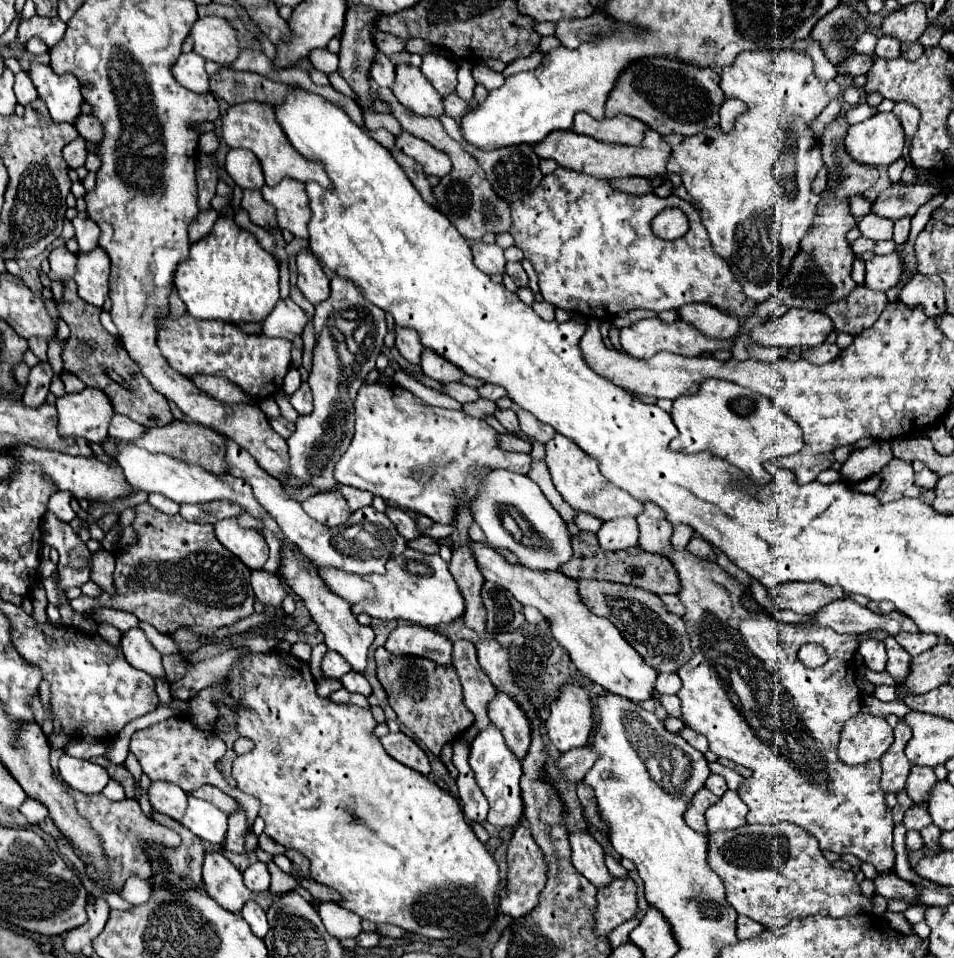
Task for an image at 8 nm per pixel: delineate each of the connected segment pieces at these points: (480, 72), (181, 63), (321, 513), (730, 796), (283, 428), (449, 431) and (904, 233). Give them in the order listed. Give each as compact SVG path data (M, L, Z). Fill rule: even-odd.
M479 66L473 70L473 78L477 84L483 84L487 90L493 90L493 88L499 88L503 84L503 74L501 72L495 72L487 66Z
M195 52L181 54L177 62L171 66L173 76L179 84L183 84L187 90L197 94L209 94L209 74L205 72L205 58L197 56Z
M339 492L315 494L315 496L307 498L305 502L301 502L301 506L313 520L317 520L329 528L345 524L345 520L351 516L345 498Z
M731 790L725 792L725 796L721 796L721 800L705 812L709 836L713 836L721 830L735 830L735 828L745 826L747 824L745 814L747 814L747 806L739 798L739 794L731 792Z
M277 418L277 420L271 420L271 428L279 434L279 436L283 436L285 440L293 434L293 430L295 430L295 424L291 424L291 422L287 422L285 418Z
M365 384L355 402L355 436L347 452L335 464L335 480L345 486L353 486L359 490L367 490L383 500L391 500L405 510L413 510L423 514L439 524L449 524L453 520L453 496L461 496L465 504L471 506L473 492L477 490L477 480L485 474L485 470L505 468L505 470L523 470L523 474L531 468L529 454L507 452L499 446L499 432L493 430L485 420L473 418L463 410L447 410L431 406L419 400L409 390L401 386L385 386L385 384Z
M903 216L901 220L895 220L895 234L893 234L895 244L905 244L907 242L907 238L909 238L909 222L911 222L909 216Z

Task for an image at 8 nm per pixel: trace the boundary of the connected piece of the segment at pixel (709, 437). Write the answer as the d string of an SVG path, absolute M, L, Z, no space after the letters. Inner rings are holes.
M709 378L699 382L695 394L683 394L673 400L671 418L679 430L679 436L671 440L671 450L681 450L687 454L711 452L713 456L727 460L745 474L745 478L735 482L735 486L741 490L769 484L771 478L763 464L781 456L791 456L803 446L801 428L781 408L769 402L767 396L727 380Z

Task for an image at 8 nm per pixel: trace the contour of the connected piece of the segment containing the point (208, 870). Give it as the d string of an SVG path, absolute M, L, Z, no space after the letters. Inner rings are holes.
M219 852L205 854L205 890L207 894L225 910L239 914L247 900L257 900L257 904L269 908L271 900L279 894L253 892L243 884L241 872Z

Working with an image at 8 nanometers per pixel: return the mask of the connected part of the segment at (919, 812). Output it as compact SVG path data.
M913 804L907 812L905 812L905 820L903 820L903 826L907 830L921 830L925 826L929 826L931 820L929 820L929 812L927 812L927 804Z

